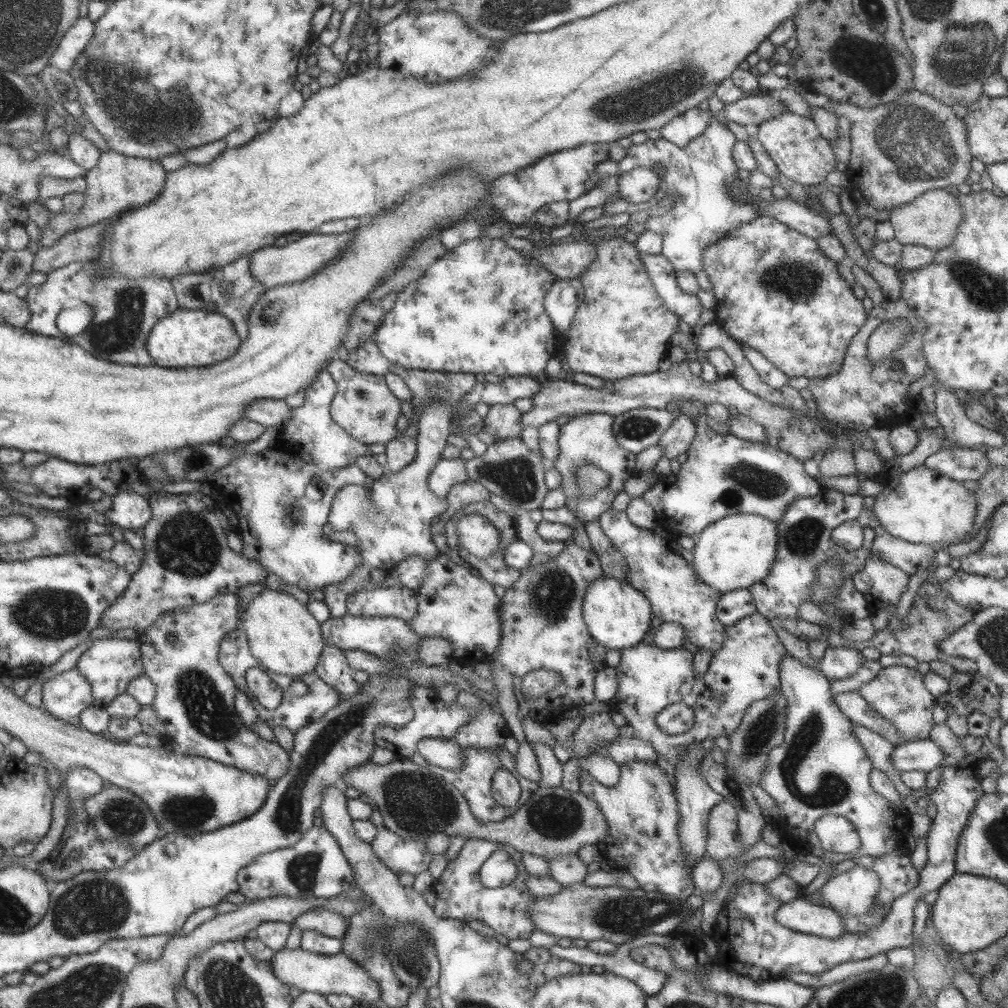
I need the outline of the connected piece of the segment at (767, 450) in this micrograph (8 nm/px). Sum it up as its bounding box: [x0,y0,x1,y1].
[640,398,823,542]

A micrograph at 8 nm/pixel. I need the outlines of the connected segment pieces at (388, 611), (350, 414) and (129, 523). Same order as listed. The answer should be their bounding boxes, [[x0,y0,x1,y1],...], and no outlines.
[[347,586,418,621],[326,357,402,446],[103,491,152,528]]

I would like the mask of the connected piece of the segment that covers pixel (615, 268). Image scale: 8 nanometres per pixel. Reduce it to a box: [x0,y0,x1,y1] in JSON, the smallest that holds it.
[560,238,680,381]

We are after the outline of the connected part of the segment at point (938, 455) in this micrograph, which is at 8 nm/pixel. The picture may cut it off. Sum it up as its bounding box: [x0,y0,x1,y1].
[924,448,992,482]

